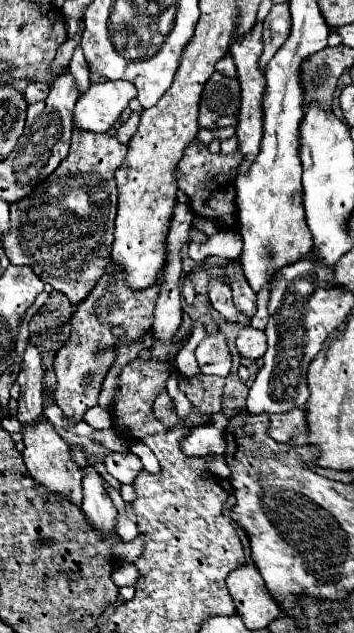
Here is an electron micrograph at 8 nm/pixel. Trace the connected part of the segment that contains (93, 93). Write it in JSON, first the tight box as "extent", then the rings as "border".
{"extent":[73,81,137,133],"border":[[[127,81],[93,83],[85,91],[77,105],[73,123],[85,131],[105,133],[115,125],[121,111],[129,107],[129,101],[137,97],[135,85]]]}

